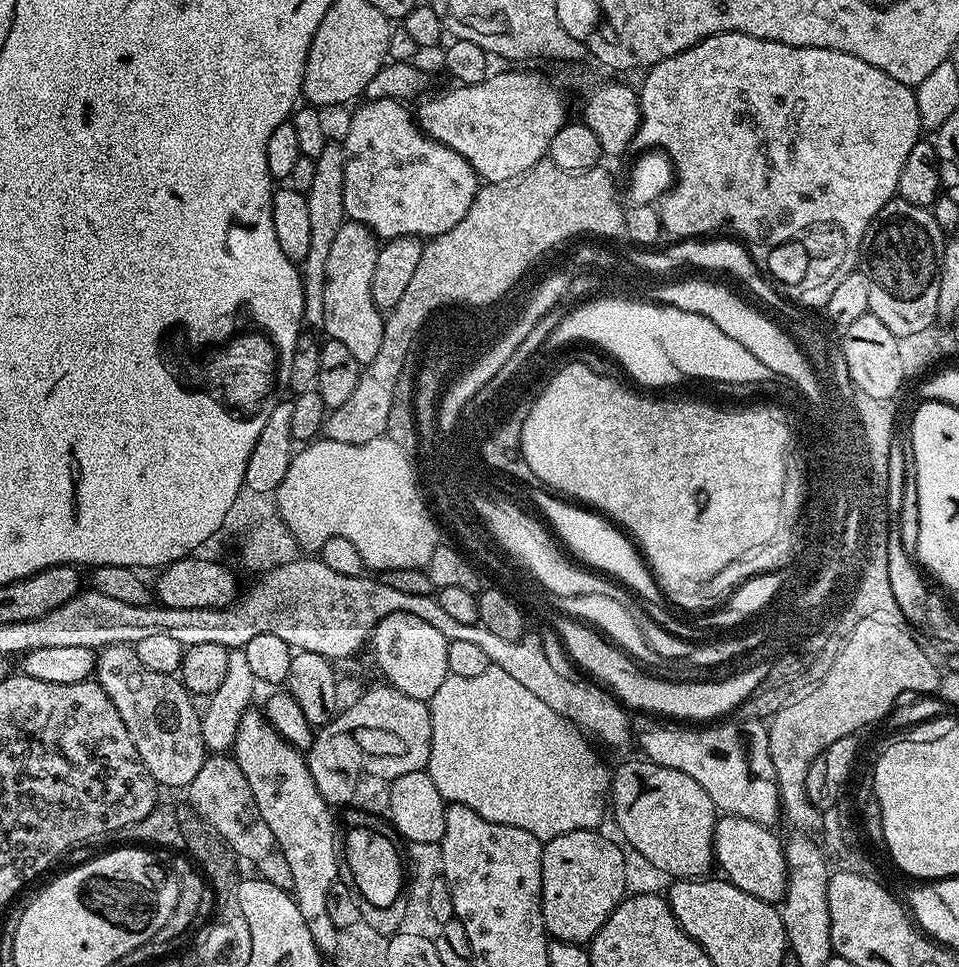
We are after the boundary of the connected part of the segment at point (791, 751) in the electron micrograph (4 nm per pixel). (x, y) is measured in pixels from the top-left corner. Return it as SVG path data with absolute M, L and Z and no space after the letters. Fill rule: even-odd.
M868 621L868 623L860 624L859 628L856 628L851 643L835 659L829 673L820 683L788 701L783 708L770 717L770 723L767 725L768 749L770 762L774 764L780 806L785 817L789 816L792 820L804 820L807 816L817 815L818 809L812 805L806 794L806 774L814 758L818 758L822 750L831 748L842 738L859 733L859 728L864 728L875 720L884 720L897 706L907 688L914 692L912 694L932 694L939 689L942 679L941 669L939 668L940 672L936 669L935 662L920 649L919 642L921 643L907 627L892 625L890 621L885 623Z

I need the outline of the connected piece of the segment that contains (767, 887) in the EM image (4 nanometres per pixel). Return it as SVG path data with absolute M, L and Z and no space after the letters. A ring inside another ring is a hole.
M727 814L721 815L716 822L714 838L712 839L712 854L718 868L723 875L738 890L746 890L746 894L754 894L754 898L769 902L780 902L784 899L784 892L788 889L788 867L784 857L784 846L781 837L772 833L773 829L767 824L750 822L750 818L738 818Z

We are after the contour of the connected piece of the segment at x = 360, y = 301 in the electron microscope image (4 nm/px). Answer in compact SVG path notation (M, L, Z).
M348 220L338 230L334 242L331 243L330 254L327 255L325 274L325 326L323 331L326 333L327 339L337 340L345 344L350 350L350 354L354 354L354 358L362 358L362 354L360 354L360 334L362 334L362 328L366 328L364 326L364 318L366 318L366 314L372 316L372 311L376 309L370 308L370 304L376 304L370 294L370 282L374 278L374 262L378 262L379 253L380 244L378 243L378 237L366 226L362 226L353 220Z

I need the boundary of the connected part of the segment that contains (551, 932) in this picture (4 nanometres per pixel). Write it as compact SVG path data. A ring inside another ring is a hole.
M578 830L544 844L542 914L544 928L552 940L587 945L629 891L625 849L607 840L602 833L600 830Z

